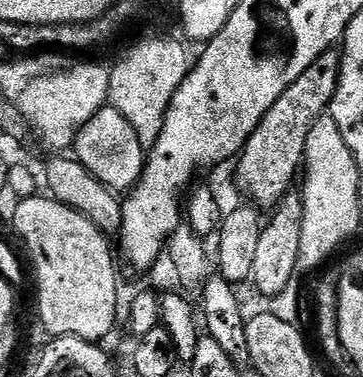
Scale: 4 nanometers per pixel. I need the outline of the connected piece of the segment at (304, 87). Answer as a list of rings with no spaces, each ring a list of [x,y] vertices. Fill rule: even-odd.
[[[328,52],[321,55],[265,112],[261,124],[249,136],[243,149],[237,155],[235,178],[238,189],[244,195],[248,194],[250,201],[256,207],[274,208],[283,200],[283,195],[292,189],[291,181],[295,173],[300,173],[305,156],[305,144],[309,140],[309,132],[319,118],[324,117],[331,109],[331,101],[337,92],[339,83],[340,55]]]

